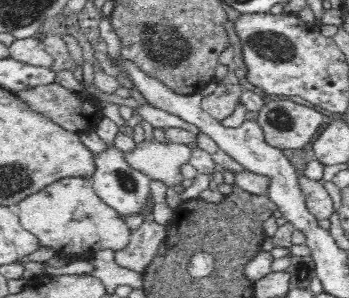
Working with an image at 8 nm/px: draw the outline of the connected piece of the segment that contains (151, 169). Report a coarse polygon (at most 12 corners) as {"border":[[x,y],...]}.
{"border":[[151,140],[124,160],[167,187],[181,184],[180,167],[193,146]]}

